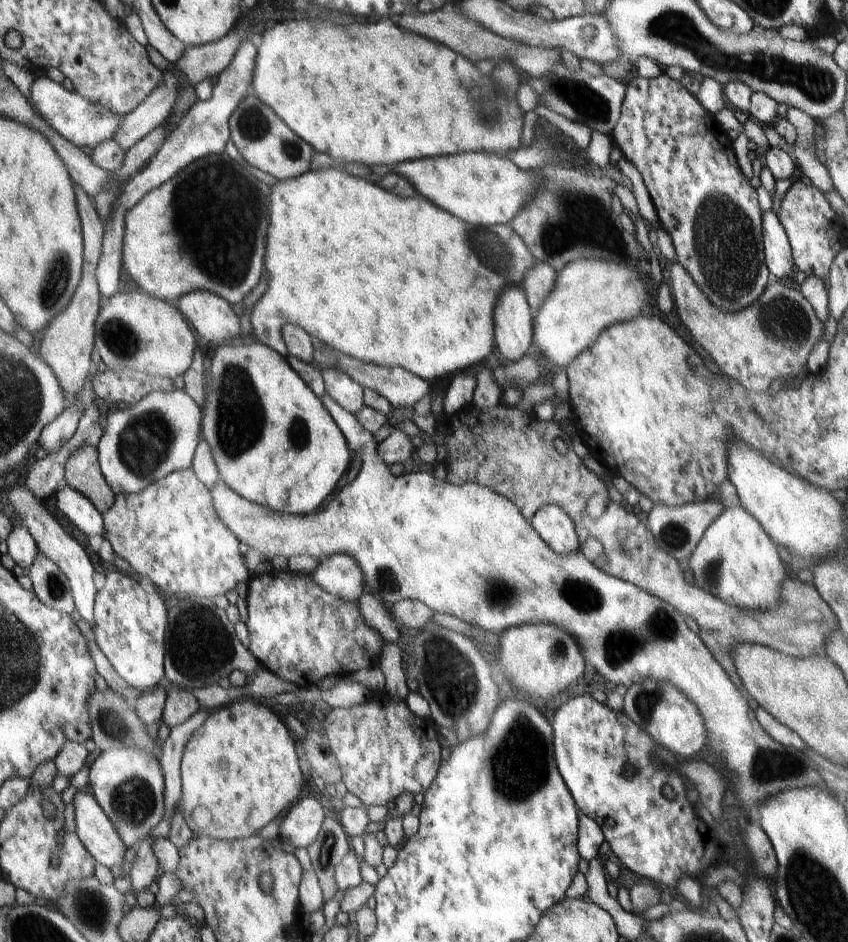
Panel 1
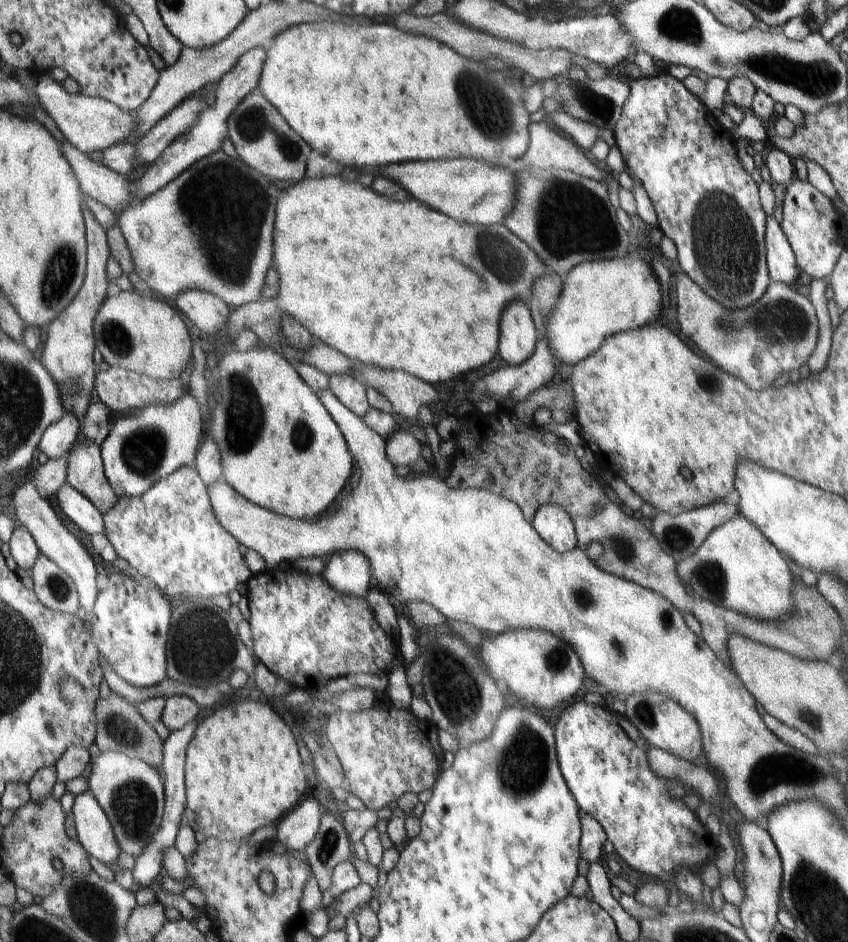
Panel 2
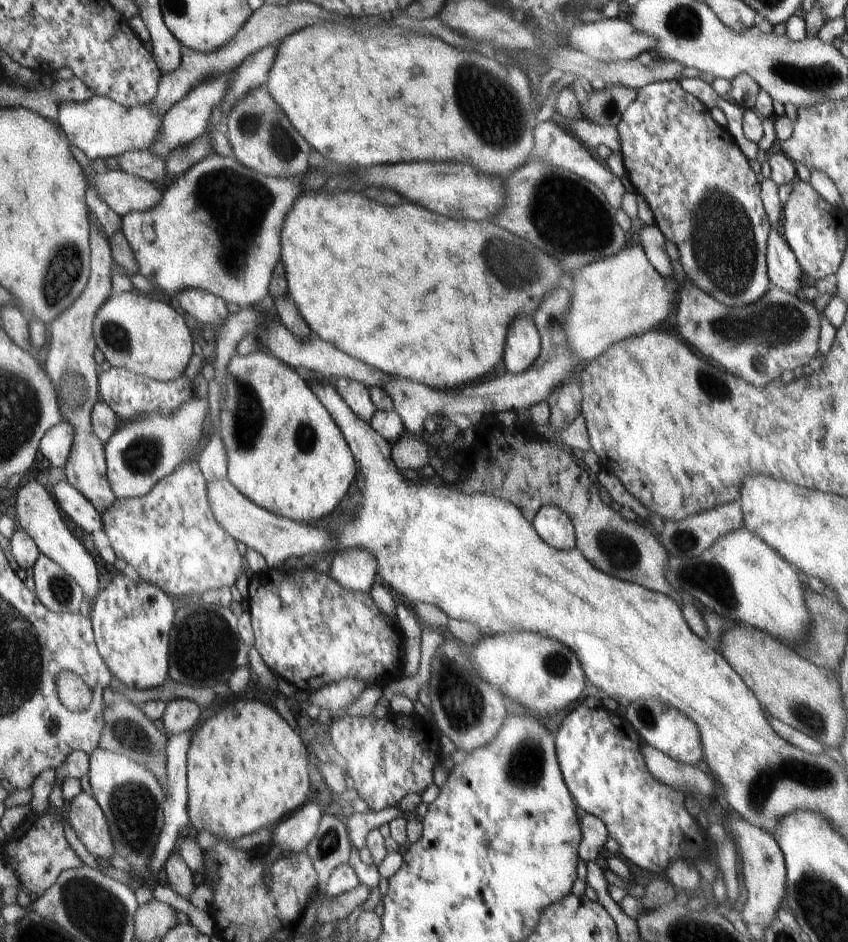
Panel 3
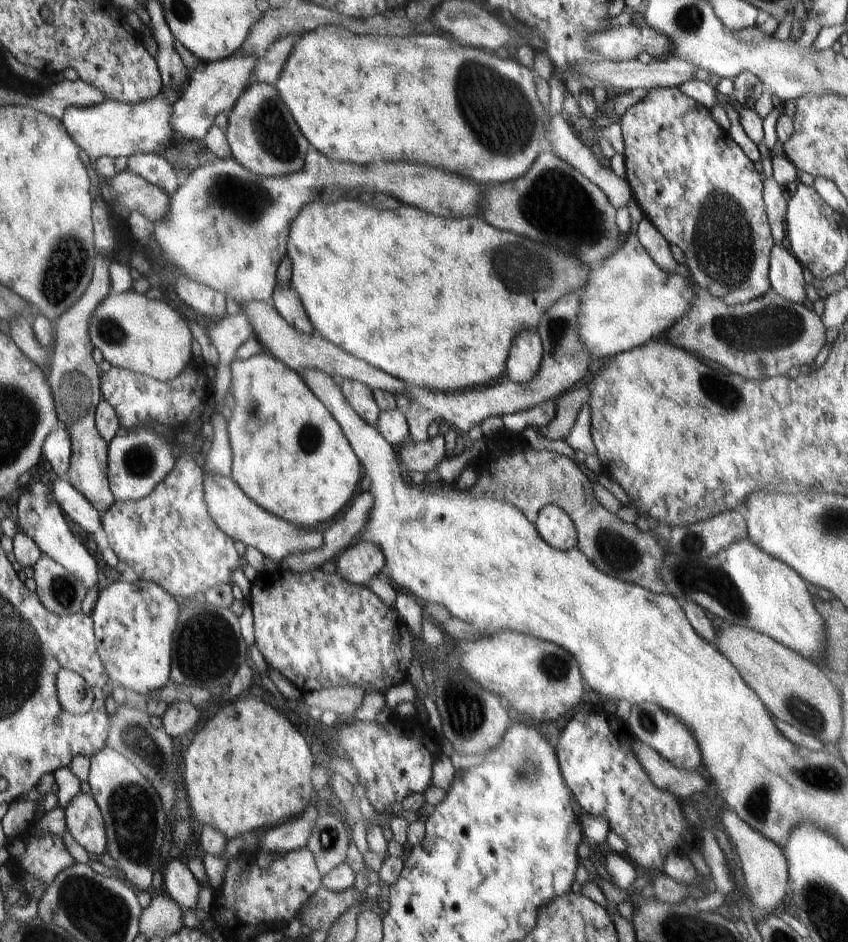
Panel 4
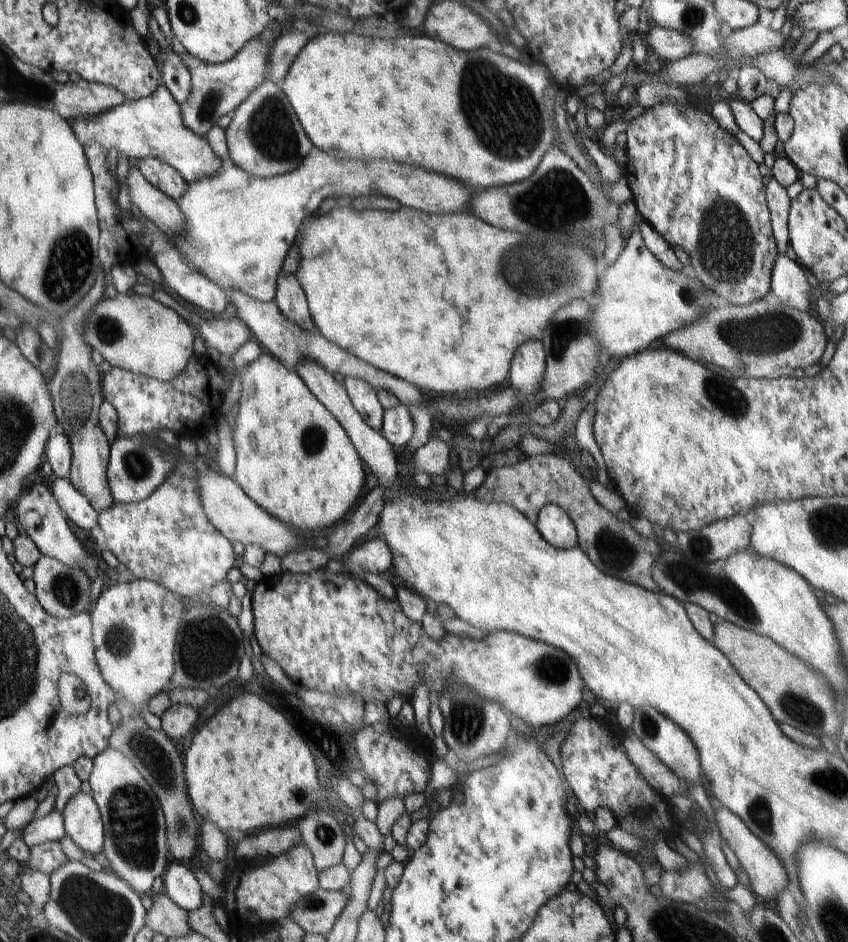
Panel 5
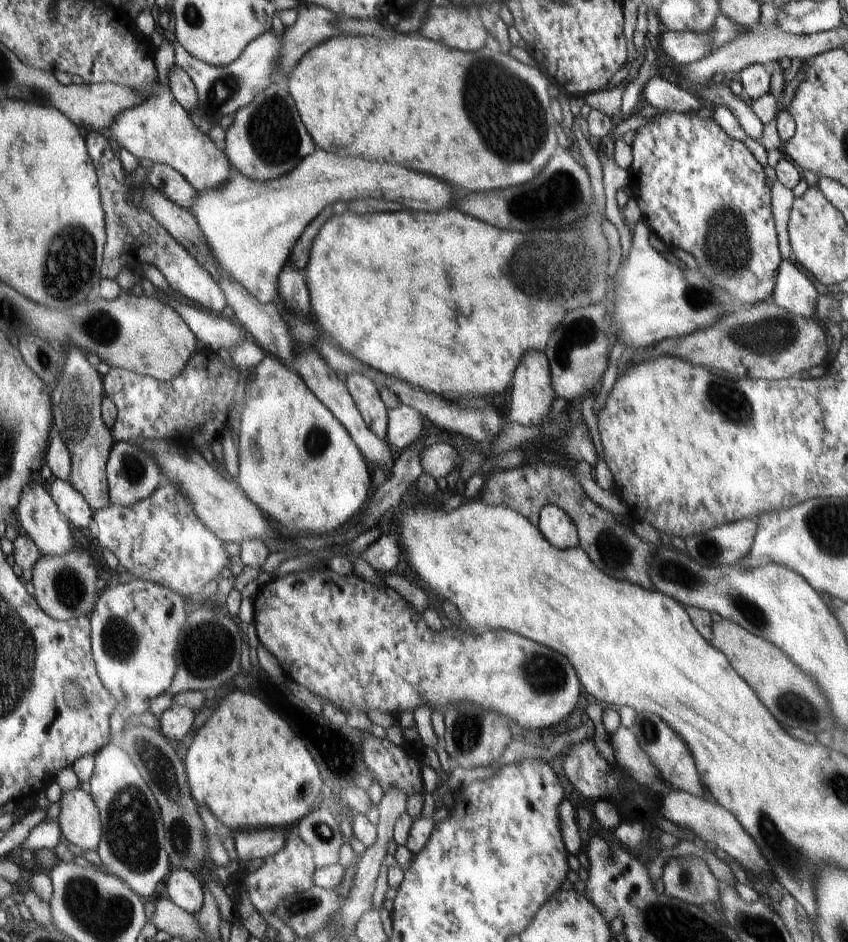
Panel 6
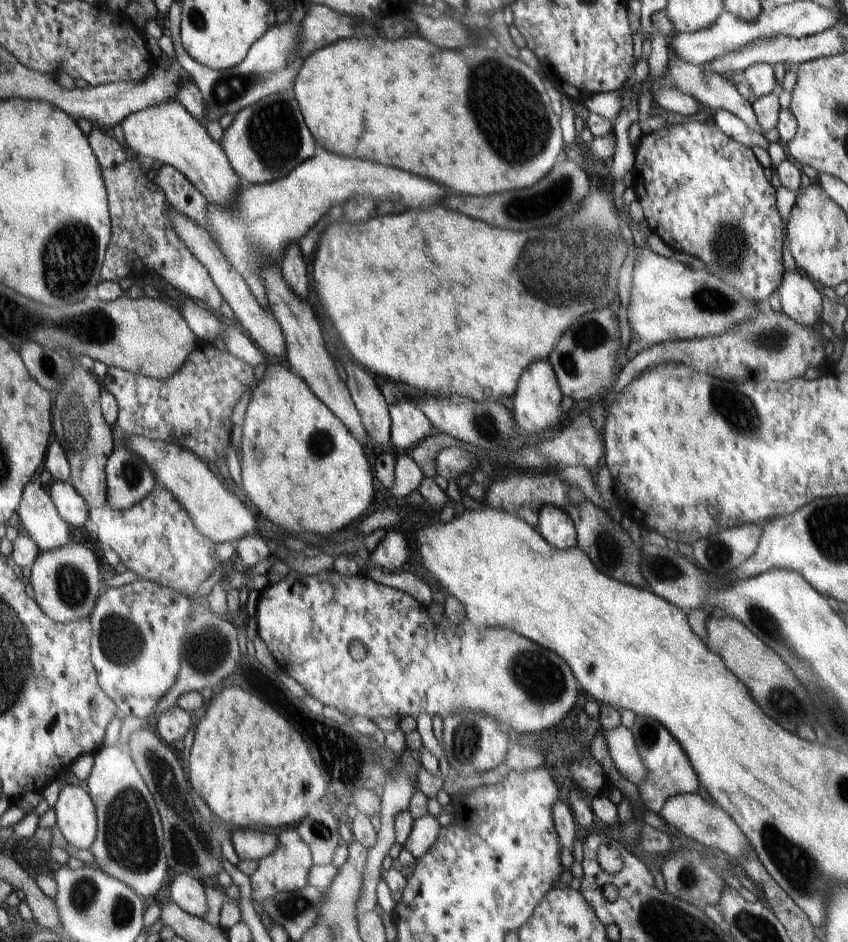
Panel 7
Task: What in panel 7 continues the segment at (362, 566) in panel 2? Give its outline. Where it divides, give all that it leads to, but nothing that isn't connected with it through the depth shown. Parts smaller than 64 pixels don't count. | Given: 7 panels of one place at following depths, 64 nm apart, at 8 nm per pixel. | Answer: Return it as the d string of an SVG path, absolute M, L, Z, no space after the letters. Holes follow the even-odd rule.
M387 531L376 549L369 554L369 562L383 571L398 572L408 561L408 542L402 532Z

